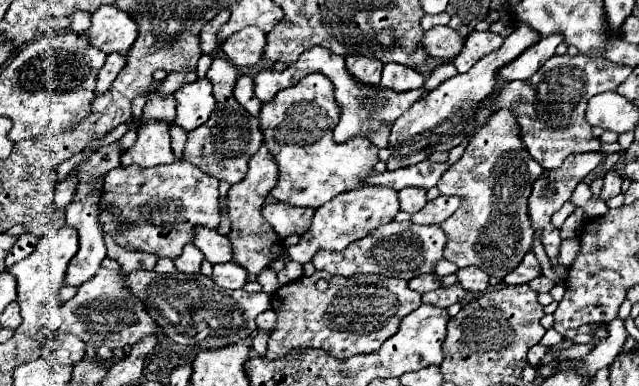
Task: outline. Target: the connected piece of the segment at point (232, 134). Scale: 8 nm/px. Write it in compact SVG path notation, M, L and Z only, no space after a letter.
M222 57L214 59L208 71L208 79L214 85L216 109L212 111L210 119L204 125L188 133L186 151L184 151L184 159L188 163L196 165L202 173L216 177L218 181L228 181L228 183L238 183L246 175L248 157L254 155L258 147L264 143L262 131L258 127L258 119L254 119L246 109L242 109L232 95L236 77L238 77L238 71L234 65L230 65Z

